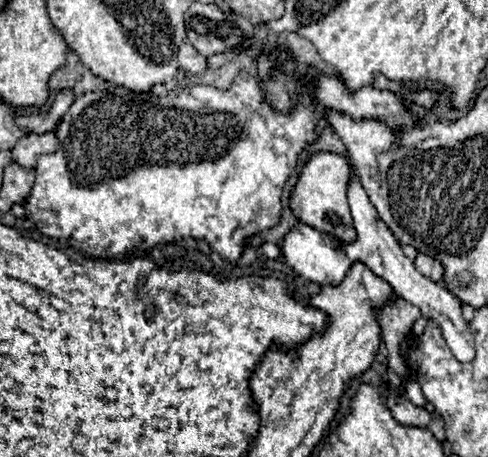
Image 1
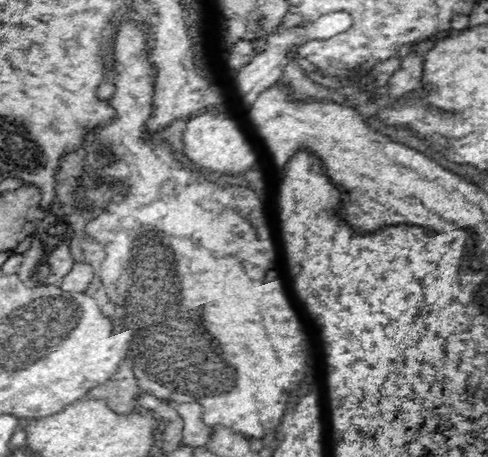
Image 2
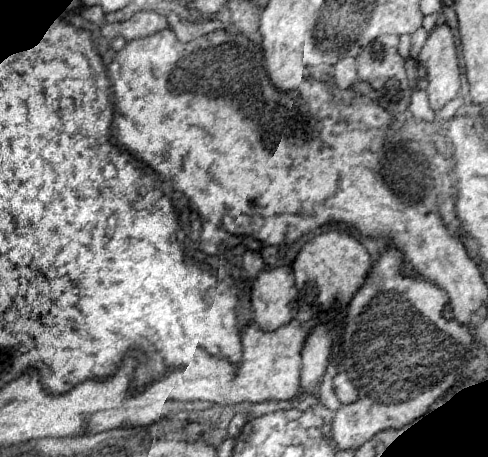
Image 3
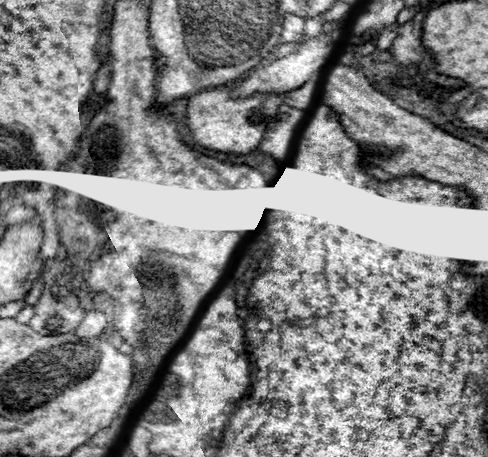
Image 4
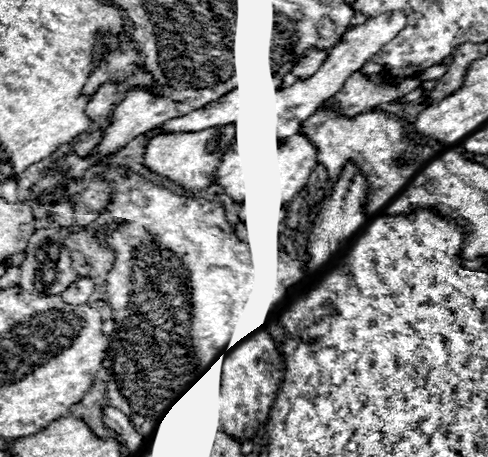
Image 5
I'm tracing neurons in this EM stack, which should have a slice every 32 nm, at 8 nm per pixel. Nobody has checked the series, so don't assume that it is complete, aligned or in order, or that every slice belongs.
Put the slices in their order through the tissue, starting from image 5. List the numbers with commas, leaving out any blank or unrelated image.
5, 1, 2, 4, 3

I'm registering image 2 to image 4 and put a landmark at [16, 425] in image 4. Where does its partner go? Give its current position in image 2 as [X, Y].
[10, 383]

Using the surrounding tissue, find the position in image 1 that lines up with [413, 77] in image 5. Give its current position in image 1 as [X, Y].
[410, 373]

